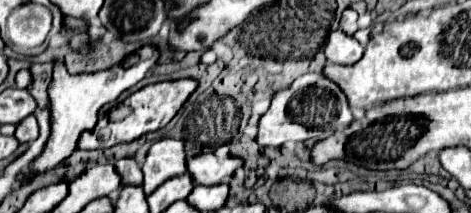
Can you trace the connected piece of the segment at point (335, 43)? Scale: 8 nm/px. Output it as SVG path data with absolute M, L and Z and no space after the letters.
M338 29L338 31L332 31L328 35L328 41L324 45L324 53L326 53L326 59L330 63L354 65L356 61L360 61L364 47L354 37L350 37Z

